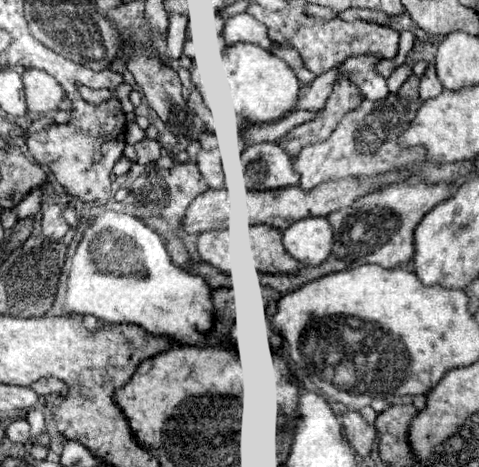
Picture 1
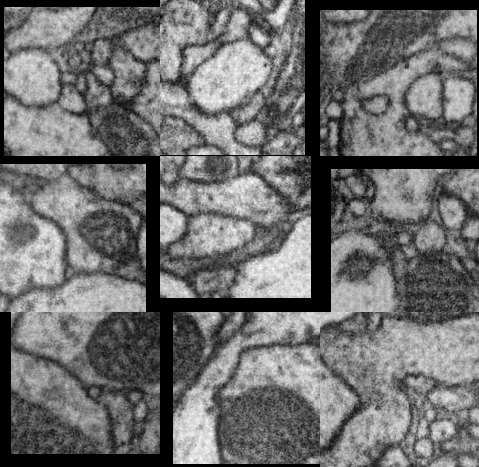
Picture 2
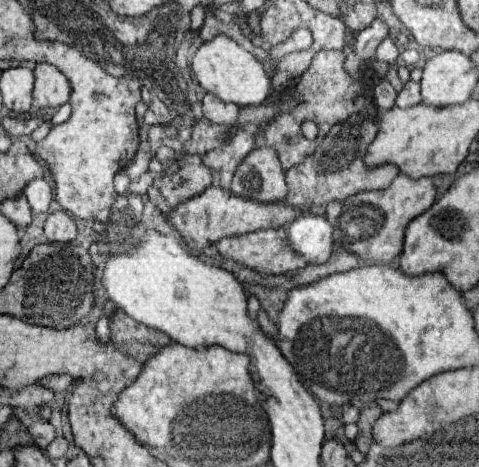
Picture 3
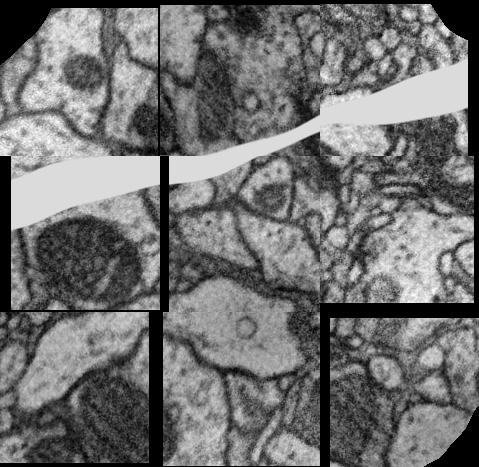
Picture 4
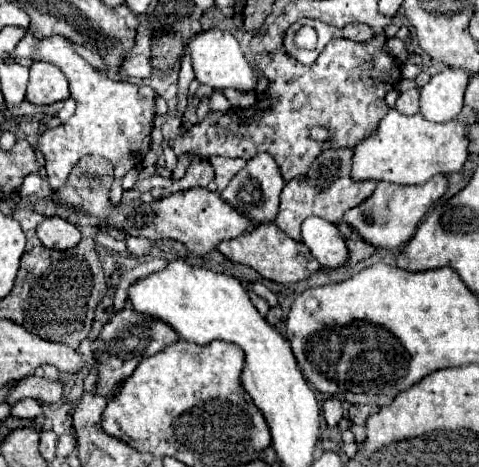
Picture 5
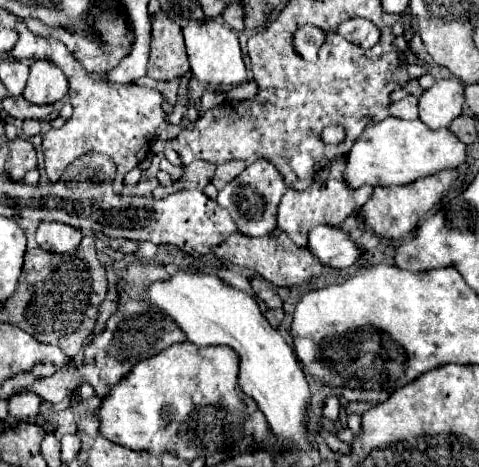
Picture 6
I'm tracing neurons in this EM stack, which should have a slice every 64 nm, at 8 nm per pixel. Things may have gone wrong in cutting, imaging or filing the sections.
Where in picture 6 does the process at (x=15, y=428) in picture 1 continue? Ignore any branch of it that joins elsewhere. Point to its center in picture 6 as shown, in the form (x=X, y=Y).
(x=50, y=449)

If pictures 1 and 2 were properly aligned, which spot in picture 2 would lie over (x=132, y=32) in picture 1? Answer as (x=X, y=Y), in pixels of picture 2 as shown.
(x=334, y=40)

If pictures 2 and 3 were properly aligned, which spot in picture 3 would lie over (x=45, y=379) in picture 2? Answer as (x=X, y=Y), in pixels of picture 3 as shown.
(x=443, y=392)

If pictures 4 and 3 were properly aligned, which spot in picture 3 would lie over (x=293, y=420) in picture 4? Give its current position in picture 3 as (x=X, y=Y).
(x=84, y=330)

